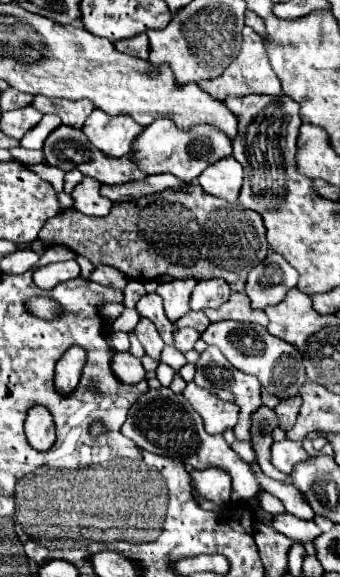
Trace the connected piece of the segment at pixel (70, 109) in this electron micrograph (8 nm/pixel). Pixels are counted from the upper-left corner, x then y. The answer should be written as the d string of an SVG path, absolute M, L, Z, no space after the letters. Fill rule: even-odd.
M35 95L31 105L41 111L41 113L55 113L61 117L63 125L81 129L87 115L95 109L95 105L91 105L91 101L87 99L79 99L79 101L67 101L67 99L59 99L59 101L51 101L49 97L43 95Z

